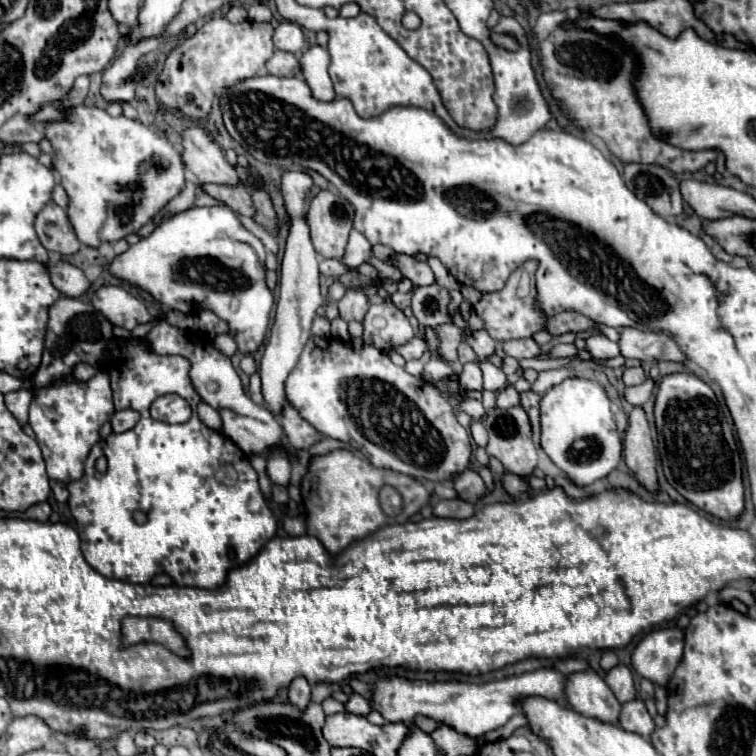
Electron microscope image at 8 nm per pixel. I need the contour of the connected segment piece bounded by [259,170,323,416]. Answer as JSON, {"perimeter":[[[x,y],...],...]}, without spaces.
{"perimeter":[[[287,170],[283,174],[283,198],[287,212],[291,216],[291,230],[285,246],[285,256],[281,262],[281,292],[279,292],[279,302],[277,302],[277,316],[275,324],[271,330],[271,338],[265,346],[265,354],[261,358],[259,366],[259,376],[261,376],[261,388],[263,388],[263,406],[273,412],[275,416],[283,414],[283,408],[287,404],[285,396],[285,380],[289,372],[295,368],[303,346],[307,344],[311,336],[311,322],[315,318],[315,310],[323,304],[323,298],[319,294],[319,256],[311,244],[309,238],[309,226],[305,220],[307,212],[307,192],[311,188],[313,180],[305,172],[291,172]]]}

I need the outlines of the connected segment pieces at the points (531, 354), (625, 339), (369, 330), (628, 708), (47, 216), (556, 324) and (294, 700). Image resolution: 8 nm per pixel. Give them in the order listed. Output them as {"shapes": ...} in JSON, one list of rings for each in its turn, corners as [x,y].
{"shapes":[[[[513,338],[513,340],[505,340],[505,342],[501,342],[501,348],[505,350],[507,356],[513,356],[517,360],[535,358],[541,352],[539,346],[537,346],[537,342],[533,338]]],[[[621,328],[619,332],[621,332],[619,348],[625,358],[637,358],[641,362],[659,362],[659,360],[685,362],[685,354],[667,334],[645,332],[637,328]]],[[[391,300],[371,304],[363,320],[363,342],[381,350],[391,350],[407,344],[415,334],[407,316],[393,306]]],[[[637,698],[621,704],[619,726],[625,728],[625,730],[629,730],[629,732],[641,734],[641,736],[645,736],[645,738],[649,738],[651,732],[655,730],[653,718],[649,716],[643,700],[637,700]]],[[[49,202],[35,218],[35,230],[41,240],[41,244],[49,252],[57,252],[63,256],[75,254],[81,246],[77,240],[73,226],[69,224],[67,210],[57,206],[55,202]]],[[[561,312],[561,314],[555,314],[547,320],[545,330],[551,336],[561,336],[567,332],[581,334],[581,332],[595,332],[597,324],[579,312]]],[[[297,676],[289,686],[289,702],[305,710],[309,704],[309,682],[303,676]]]]}

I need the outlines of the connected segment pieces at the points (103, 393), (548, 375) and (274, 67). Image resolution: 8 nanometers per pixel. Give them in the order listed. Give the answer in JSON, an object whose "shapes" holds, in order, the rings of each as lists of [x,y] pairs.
{"shapes":[[[[97,372],[87,382],[67,378],[55,382],[49,388],[35,390],[35,400],[31,402],[29,410],[29,426],[37,434],[37,444],[43,452],[49,478],[69,484],[83,476],[83,466],[89,450],[99,440],[99,428],[111,418],[113,412],[115,406],[109,386],[109,374],[105,372]]],[[[559,368],[559,370],[545,370],[545,372],[539,372],[539,378],[531,384],[531,392],[537,392],[537,394],[545,394],[551,386],[559,384],[561,380],[565,380],[567,376],[575,376],[571,370],[567,368]]],[[[275,52],[273,58],[267,62],[267,72],[275,76],[301,76],[299,56],[291,52]]]]}

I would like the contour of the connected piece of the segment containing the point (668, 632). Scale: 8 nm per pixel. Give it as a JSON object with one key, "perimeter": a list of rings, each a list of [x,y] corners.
{"perimeter":[[[663,628],[649,632],[635,648],[631,664],[635,672],[653,684],[667,686],[683,652],[683,632],[679,628]]]}

